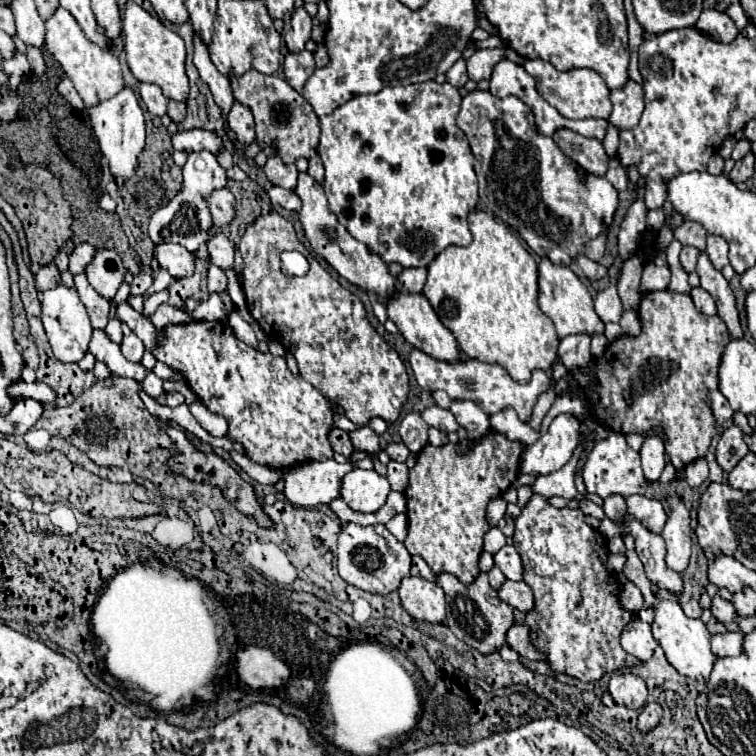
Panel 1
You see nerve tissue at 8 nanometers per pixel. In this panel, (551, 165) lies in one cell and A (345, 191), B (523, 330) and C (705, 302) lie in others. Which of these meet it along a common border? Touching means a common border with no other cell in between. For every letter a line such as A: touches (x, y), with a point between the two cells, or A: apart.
A: touches (470, 150)
B: touches (512, 230)
C: apart

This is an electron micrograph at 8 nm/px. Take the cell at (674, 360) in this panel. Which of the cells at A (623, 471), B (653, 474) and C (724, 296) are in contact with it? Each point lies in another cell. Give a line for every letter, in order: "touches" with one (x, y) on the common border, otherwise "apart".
A: touches (617, 432)
B: touches (661, 437)
C: touches (725, 324)

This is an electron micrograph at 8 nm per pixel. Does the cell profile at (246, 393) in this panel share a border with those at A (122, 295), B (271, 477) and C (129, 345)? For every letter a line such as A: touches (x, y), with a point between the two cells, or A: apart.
A: touches (116, 307)
B: touches (261, 464)
C: touches (139, 339)

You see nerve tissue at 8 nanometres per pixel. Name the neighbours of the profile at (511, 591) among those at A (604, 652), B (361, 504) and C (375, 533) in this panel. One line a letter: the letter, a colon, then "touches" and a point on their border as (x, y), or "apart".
A: touches (533, 596)
B: apart
C: apart

